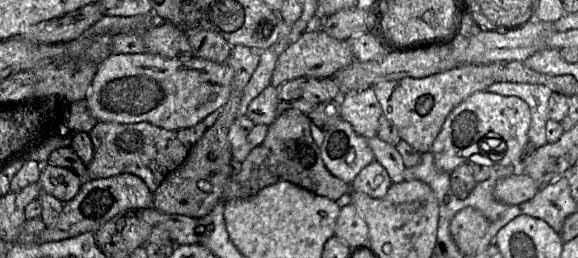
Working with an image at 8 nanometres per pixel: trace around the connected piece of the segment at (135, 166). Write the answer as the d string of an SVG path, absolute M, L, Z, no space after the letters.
M203 121L193 127L166 130L148 122L121 124L99 122L89 132L94 157L87 165L88 179L103 179L124 173L143 179L154 194L166 177L186 160L192 147L208 128Z

